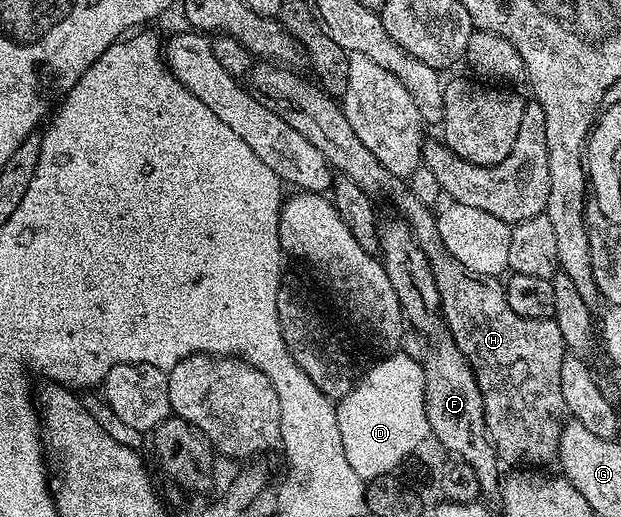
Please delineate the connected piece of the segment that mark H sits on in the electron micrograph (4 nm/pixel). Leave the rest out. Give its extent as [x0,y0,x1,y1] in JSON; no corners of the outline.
[248,61,568,469]

